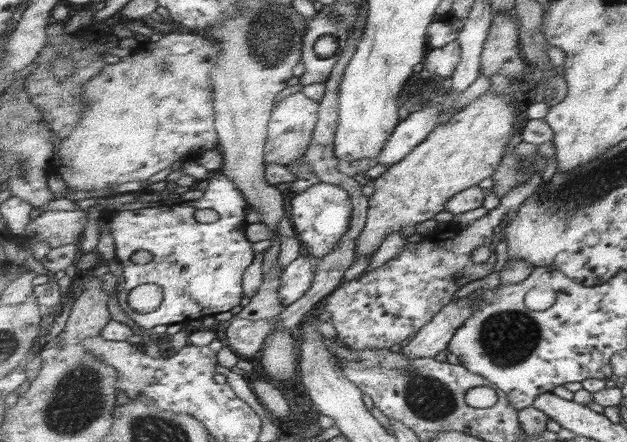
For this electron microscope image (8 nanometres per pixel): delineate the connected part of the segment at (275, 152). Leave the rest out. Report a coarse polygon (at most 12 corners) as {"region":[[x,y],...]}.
{"region":[[295,93],[277,103],[266,165],[303,158],[320,102]]}

